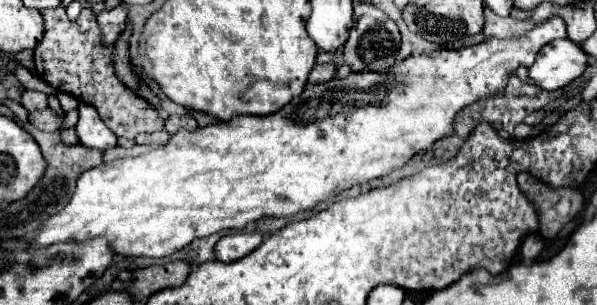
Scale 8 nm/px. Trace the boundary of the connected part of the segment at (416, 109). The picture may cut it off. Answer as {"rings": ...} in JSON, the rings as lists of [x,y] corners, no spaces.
{"rings":[[[554,16],[514,40],[482,40],[458,50],[408,56],[384,72],[350,72],[346,78],[308,84],[300,96],[270,116],[236,116],[230,122],[216,122],[194,132],[180,130],[158,150],[86,170],[78,178],[72,200],[62,212],[46,220],[34,234],[30,248],[108,236],[112,238],[112,250],[120,256],[162,258],[182,250],[196,238],[206,238],[220,230],[236,230],[258,218],[294,216],[310,210],[354,184],[388,176],[414,154],[428,150],[444,136],[452,136],[454,118],[462,108],[504,92],[516,68],[530,68],[538,50],[558,38],[566,38],[566,24]]]}

